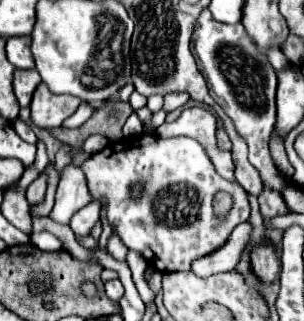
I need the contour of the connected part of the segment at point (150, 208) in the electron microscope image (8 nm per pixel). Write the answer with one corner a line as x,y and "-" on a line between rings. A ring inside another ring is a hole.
136,135
136,137
124,137
120,141
108,143
102,151
90,155
82,163
82,171
88,179
88,189
96,201
106,197
108,201
108,221
112,229
120,235
122,243
128,249
138,251
146,257
146,261
158,269
158,271
188,271
190,263
194,259
200,259
204,255
214,253
220,249
234,227
242,221
248,221
250,205
248,205
248,193
234,181
226,181
224,177
218,177
214,165
210,163
204,147
190,139
190,137
174,137
174,139
162,139
158,135
-
138,183
144,185
142,195
132,197
132,187
-
216,191
228,191
234,197
234,207
228,213
228,221
216,223
212,217
212,199

